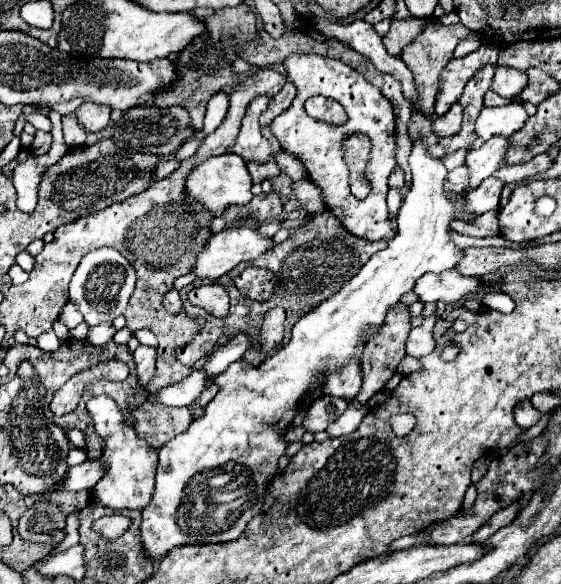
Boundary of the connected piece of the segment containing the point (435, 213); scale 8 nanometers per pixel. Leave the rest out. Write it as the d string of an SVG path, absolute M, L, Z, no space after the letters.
M414 141L412 155L412 189L406 193L402 207L398 211L398 231L396 237L388 241L388 247L372 255L372 259L330 299L322 301L314 311L304 315L292 329L292 339L286 347L276 351L262 365L252 367L246 361L232 363L220 377L214 381L220 385L218 395L206 405L204 417L194 419L186 433L174 437L164 445L156 471L156 487L152 493L152 501L142 513L142 543L148 557L158 559L166 555L172 547L184 543L226 543L238 539L246 523L260 513L264 503L264 491L270 477L274 477L278 459L286 451L284 431L292 425L294 415L300 407L300 397L312 389L316 383L324 383L328 373L336 369L340 363L348 361L348 357L356 351L358 335L364 333L364 341L380 329L384 317L392 303L396 305L400 297L412 291L416 279L424 273L442 273L446 269L454 269L462 259L462 249L458 249L450 239L450 221L456 211L456 203L448 199L442 183L446 177L446 167L440 159L428 157L422 141Z

